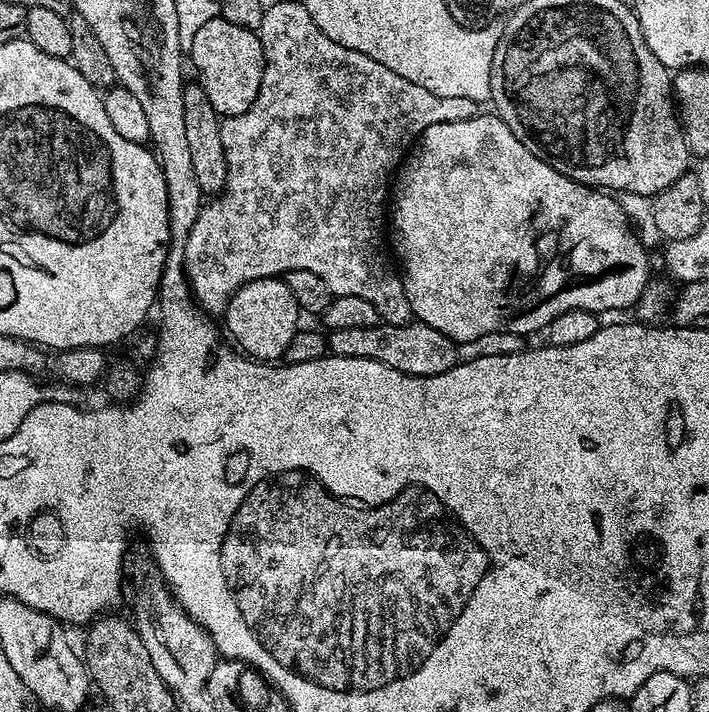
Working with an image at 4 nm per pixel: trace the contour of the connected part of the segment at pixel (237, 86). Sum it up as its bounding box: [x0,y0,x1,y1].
[190,14,265,118]

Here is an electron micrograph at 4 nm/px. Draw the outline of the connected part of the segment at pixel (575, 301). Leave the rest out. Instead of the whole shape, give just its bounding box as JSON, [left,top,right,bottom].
[390,114,650,344]

